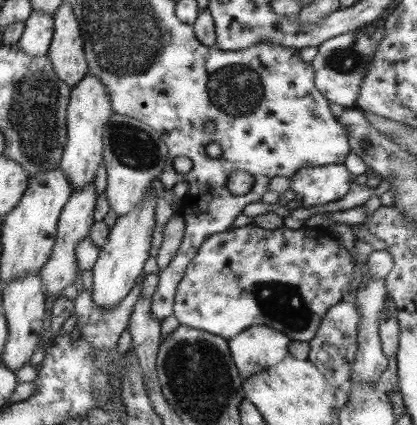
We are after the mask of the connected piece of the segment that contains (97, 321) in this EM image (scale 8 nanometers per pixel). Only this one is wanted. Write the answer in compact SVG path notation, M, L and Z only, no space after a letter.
M142 279L131 287L131 290L115 306L104 309L95 306L90 289L83 289L73 300L75 325L80 335L93 348L111 350L116 348L119 335L128 326L132 308L140 296Z

